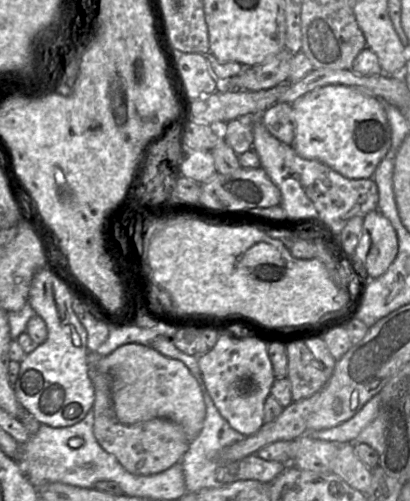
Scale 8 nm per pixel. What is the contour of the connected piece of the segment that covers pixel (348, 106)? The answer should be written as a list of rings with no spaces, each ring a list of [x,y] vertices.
[[[343,85],[317,88],[292,105],[295,137],[292,147],[309,160],[317,160],[350,179],[372,178],[391,145],[384,103]]]

